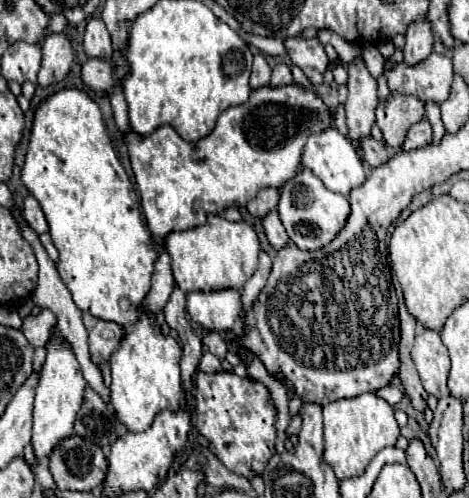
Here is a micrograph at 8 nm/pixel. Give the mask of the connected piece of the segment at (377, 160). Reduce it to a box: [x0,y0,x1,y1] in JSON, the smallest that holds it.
[361,135,389,167]

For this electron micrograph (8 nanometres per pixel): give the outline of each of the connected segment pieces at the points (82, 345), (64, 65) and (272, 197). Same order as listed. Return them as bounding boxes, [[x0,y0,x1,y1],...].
[[21,227,111,407],[37,33,73,89],[247,187,279,219]]

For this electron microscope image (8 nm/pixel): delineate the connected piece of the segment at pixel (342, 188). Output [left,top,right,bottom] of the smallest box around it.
[301,127,365,197]

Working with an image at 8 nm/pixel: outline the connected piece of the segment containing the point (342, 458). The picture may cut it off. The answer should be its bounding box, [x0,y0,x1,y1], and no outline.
[323,393,399,479]

